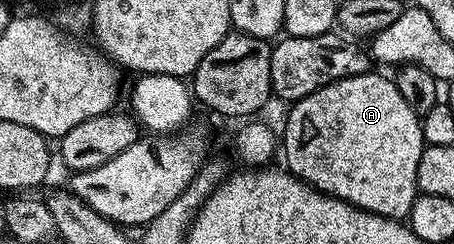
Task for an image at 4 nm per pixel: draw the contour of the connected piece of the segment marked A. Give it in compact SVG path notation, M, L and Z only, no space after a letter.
M366 74L362 76L349 76L334 83L327 84L323 88L317 89L303 100L294 102L287 116L287 125L281 128L281 156L287 159L286 171L303 183L315 188L316 191L325 196L335 196L338 200L343 200L347 204L360 208L365 212L371 212L374 216L385 216L389 220L402 221L410 217L411 207L417 195L417 162L421 162L421 154L425 147L423 142L423 126L420 117L415 115L413 110L409 110L405 98L401 98L401 90L397 90L394 79L383 76L373 76Z

